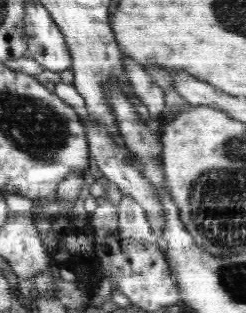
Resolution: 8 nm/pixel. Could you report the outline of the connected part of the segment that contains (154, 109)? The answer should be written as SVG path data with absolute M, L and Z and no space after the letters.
M125 54L122 55L122 59L123 64L125 64L127 80L133 88L133 94L147 106L147 112L149 112L151 119L157 117L167 107L163 89L151 80L147 70L139 63Z

